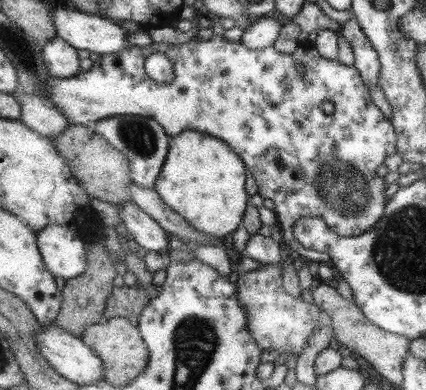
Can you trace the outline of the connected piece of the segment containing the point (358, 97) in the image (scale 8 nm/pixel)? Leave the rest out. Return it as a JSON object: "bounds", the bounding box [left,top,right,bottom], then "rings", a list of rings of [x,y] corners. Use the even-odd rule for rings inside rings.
{"bounds":[44,35,395,264],"rings":[[[213,35],[206,42],[202,40],[193,40],[187,44],[165,46],[163,43],[153,43],[147,47],[132,46],[127,48],[119,54],[107,54],[101,56],[101,60],[96,62],[92,68],[88,71],[80,70],[77,75],[71,76],[71,78],[61,77],[49,77],[44,84],[44,95],[48,100],[52,100],[52,104],[63,112],[63,115],[69,119],[72,125],[80,126],[92,126],[101,120],[107,118],[113,118],[113,116],[145,116],[149,117],[155,122],[159,122],[165,132],[171,137],[177,136],[184,131],[196,131],[207,133],[211,136],[219,137],[223,142],[226,142],[234,149],[239,156],[242,157],[243,162],[248,168],[248,172],[254,177],[255,184],[257,185],[257,194],[262,198],[268,198],[273,203],[273,212],[276,214],[277,224],[279,224],[282,232],[282,241],[289,246],[293,252],[297,252],[317,264],[326,262],[329,256],[326,253],[320,253],[313,249],[303,248],[294,236],[294,223],[298,222],[300,218],[317,217],[320,218],[335,234],[339,236],[359,236],[362,232],[365,232],[368,228],[374,226],[375,223],[381,219],[383,209],[386,204],[383,202],[383,182],[381,177],[375,176],[375,168],[379,164],[383,164],[383,160],[387,156],[395,154],[395,133],[391,124],[387,122],[387,119],[383,117],[381,111],[373,104],[371,100],[369,90],[366,85],[362,83],[361,76],[354,66],[343,66],[343,64],[337,62],[337,60],[327,60],[322,57],[315,50],[313,46],[302,44],[300,45],[292,55],[283,55],[281,52],[276,52],[272,47],[266,47],[263,49],[251,50],[241,44],[233,44],[229,42],[223,35]],[[159,50],[163,51],[163,54],[169,56],[169,60],[173,62],[175,67],[176,77],[171,84],[159,84],[155,82],[146,71],[146,61],[151,54],[157,53]],[[299,65],[304,66],[303,75],[299,75]],[[323,102],[331,102],[333,104],[333,112],[331,114],[325,114],[321,109]]]}

